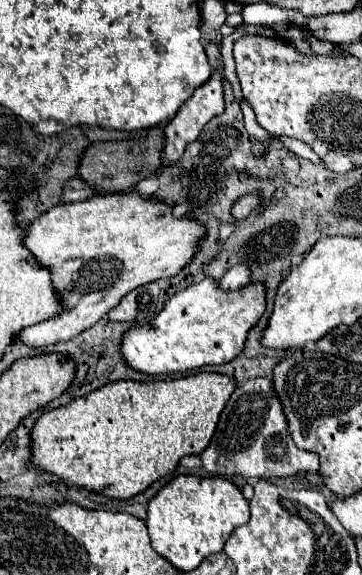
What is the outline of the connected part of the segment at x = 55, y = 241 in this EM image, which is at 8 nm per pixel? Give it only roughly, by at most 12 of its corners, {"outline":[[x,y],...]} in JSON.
{"outline":[[138,190],[56,206],[24,246],[64,294],[42,348],[180,274],[206,228]]}

